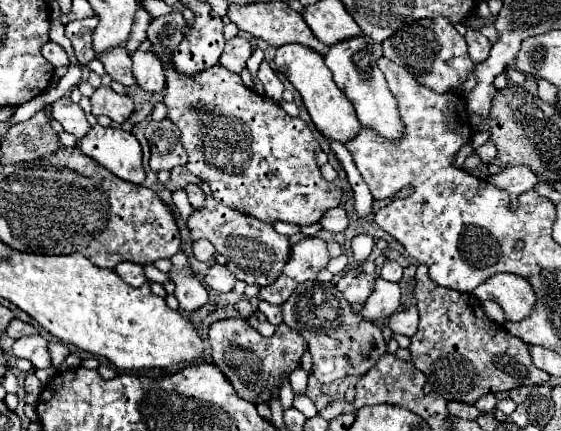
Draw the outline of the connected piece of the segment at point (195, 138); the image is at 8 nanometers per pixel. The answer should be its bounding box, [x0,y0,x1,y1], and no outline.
[160,57,342,227]

